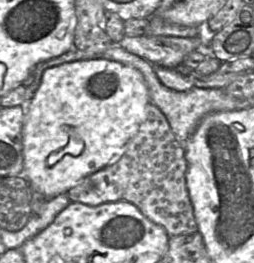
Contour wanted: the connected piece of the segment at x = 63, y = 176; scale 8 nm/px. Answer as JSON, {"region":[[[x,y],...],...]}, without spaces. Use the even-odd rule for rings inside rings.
{"region":[[[91,58],[89,60],[72,61],[46,69],[34,97],[25,105],[26,114],[22,131],[24,168],[18,176],[26,179],[32,188],[42,193],[48,199],[61,193],[67,194],[72,187],[76,186],[85,177],[121,159],[129,143],[145,121],[147,117],[147,106],[150,103],[149,90],[143,75],[138,70],[119,62],[103,58]]]}

